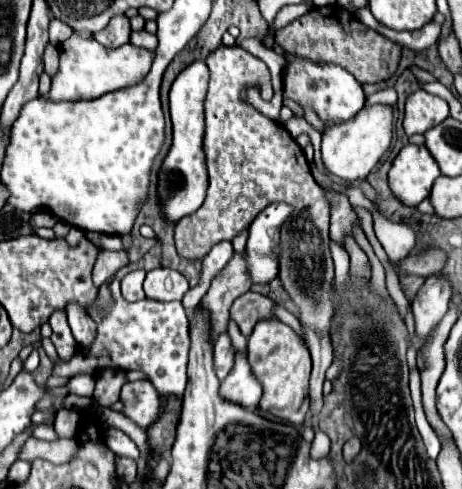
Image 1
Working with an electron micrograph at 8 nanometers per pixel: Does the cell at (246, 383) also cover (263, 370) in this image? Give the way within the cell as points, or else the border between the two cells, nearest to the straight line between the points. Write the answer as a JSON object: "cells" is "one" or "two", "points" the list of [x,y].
{"cells":"two","points":[[246,353],[248,364],[251,364],[252,374],[263,385],[263,396],[260,398],[257,412]]}

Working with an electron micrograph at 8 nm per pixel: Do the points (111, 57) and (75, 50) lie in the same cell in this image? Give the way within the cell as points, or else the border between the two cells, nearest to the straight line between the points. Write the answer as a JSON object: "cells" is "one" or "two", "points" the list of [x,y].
{"cells":"one","points":[[91,62]]}

